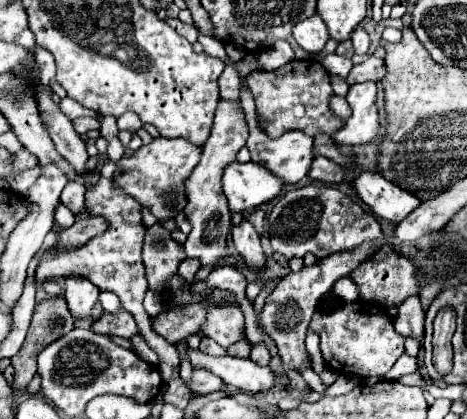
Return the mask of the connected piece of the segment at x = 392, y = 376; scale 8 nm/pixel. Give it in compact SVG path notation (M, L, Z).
M404 353L384 376L384 380L395 380L398 377L417 371L418 356L410 357Z

